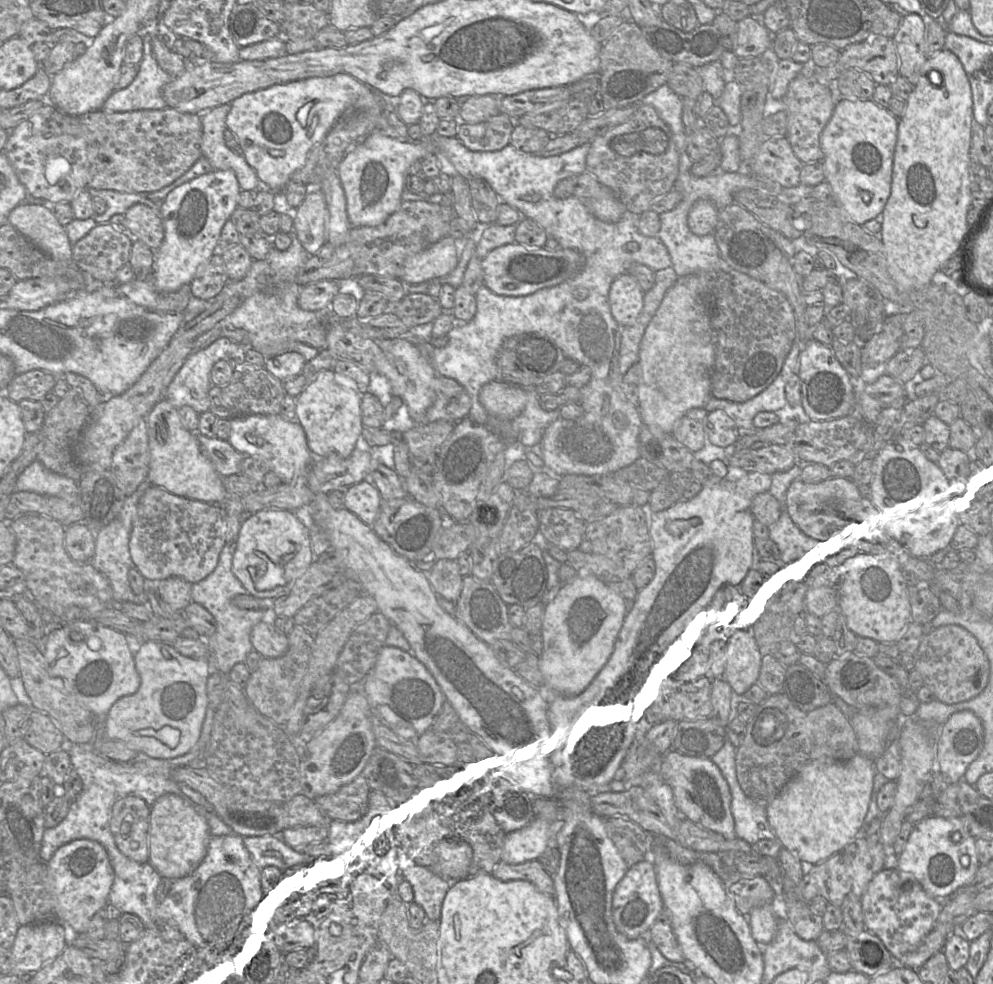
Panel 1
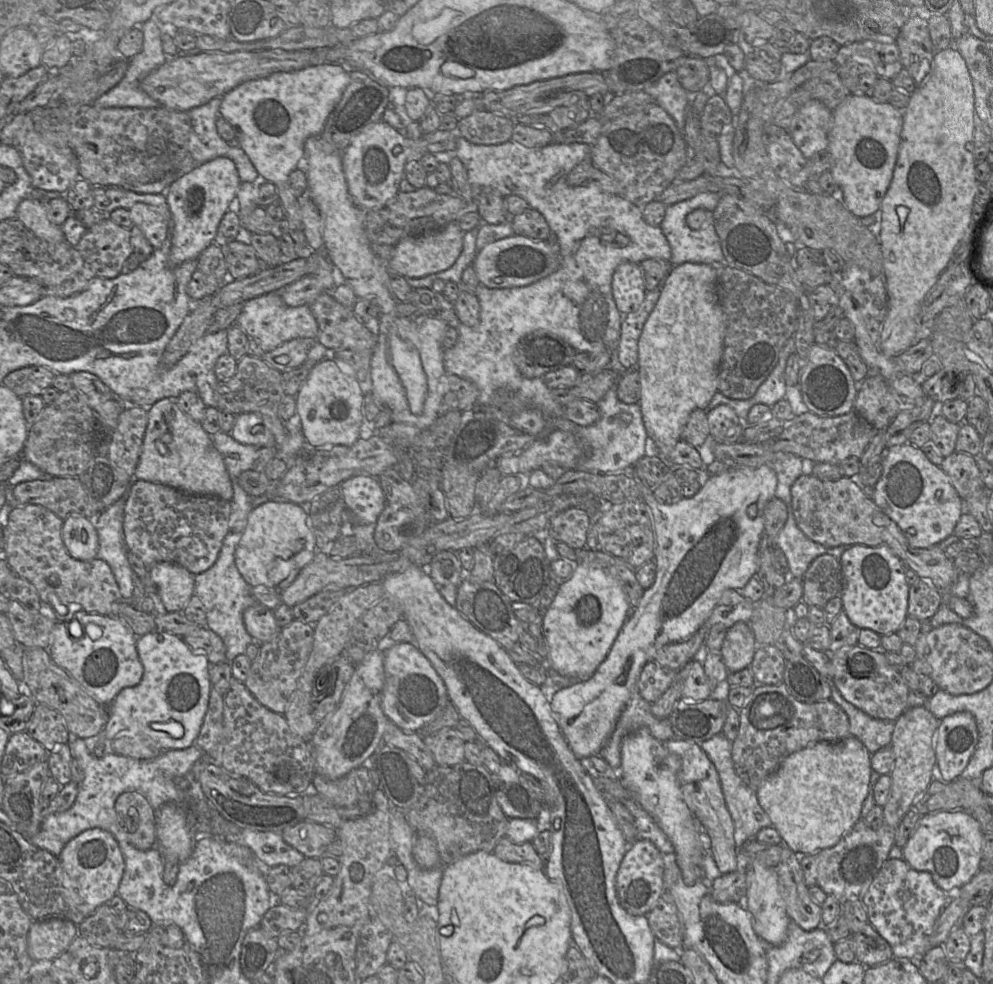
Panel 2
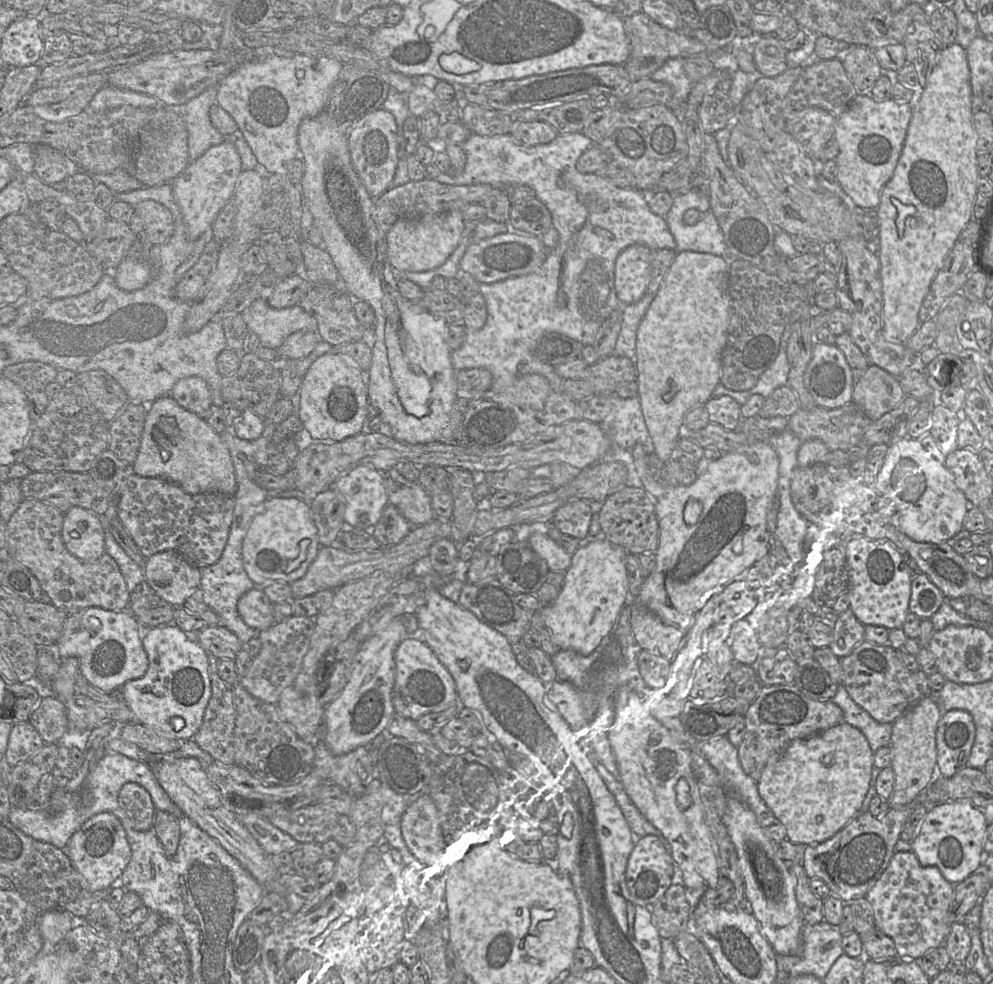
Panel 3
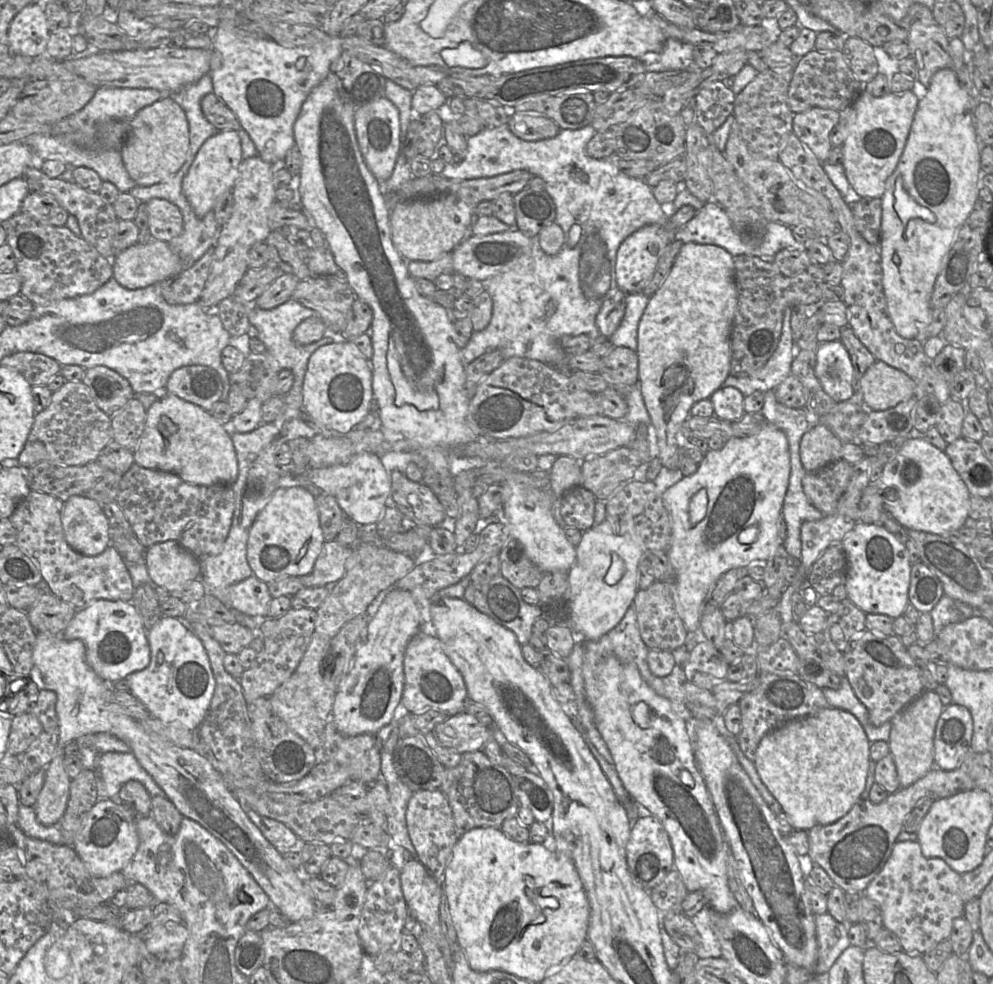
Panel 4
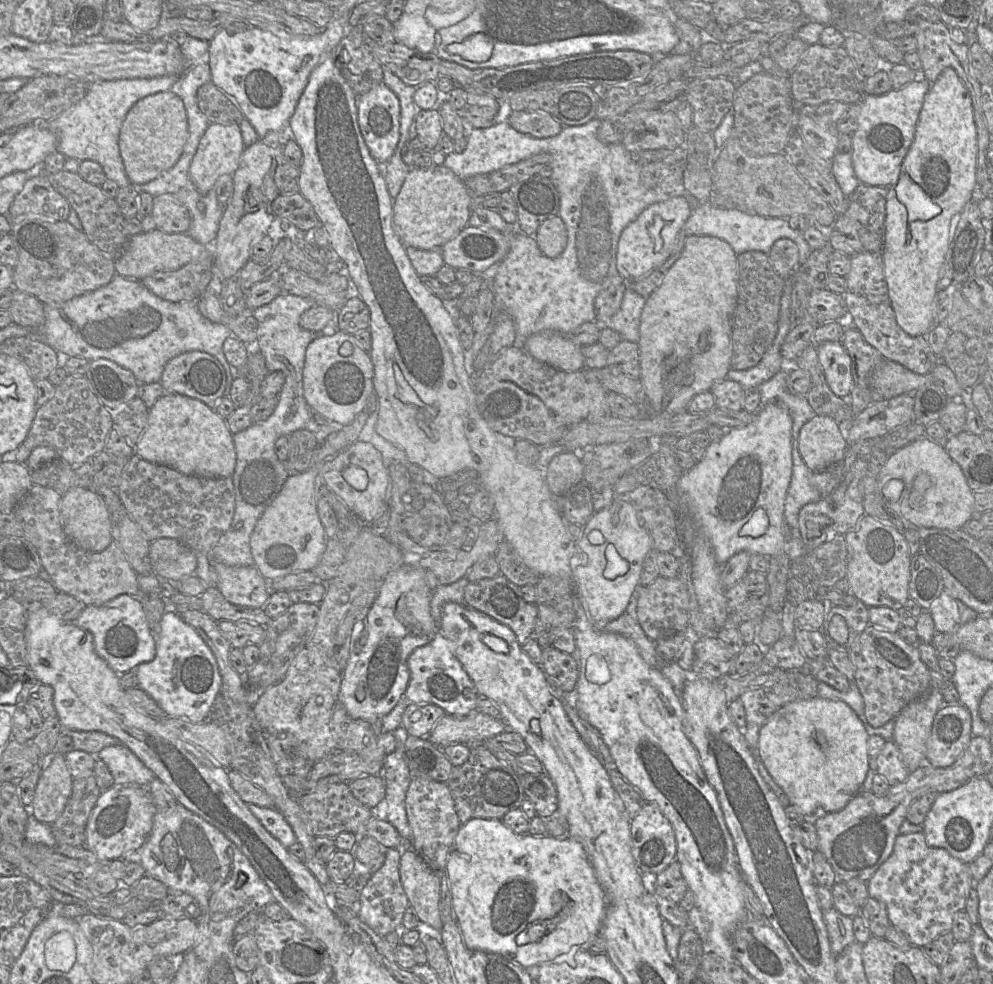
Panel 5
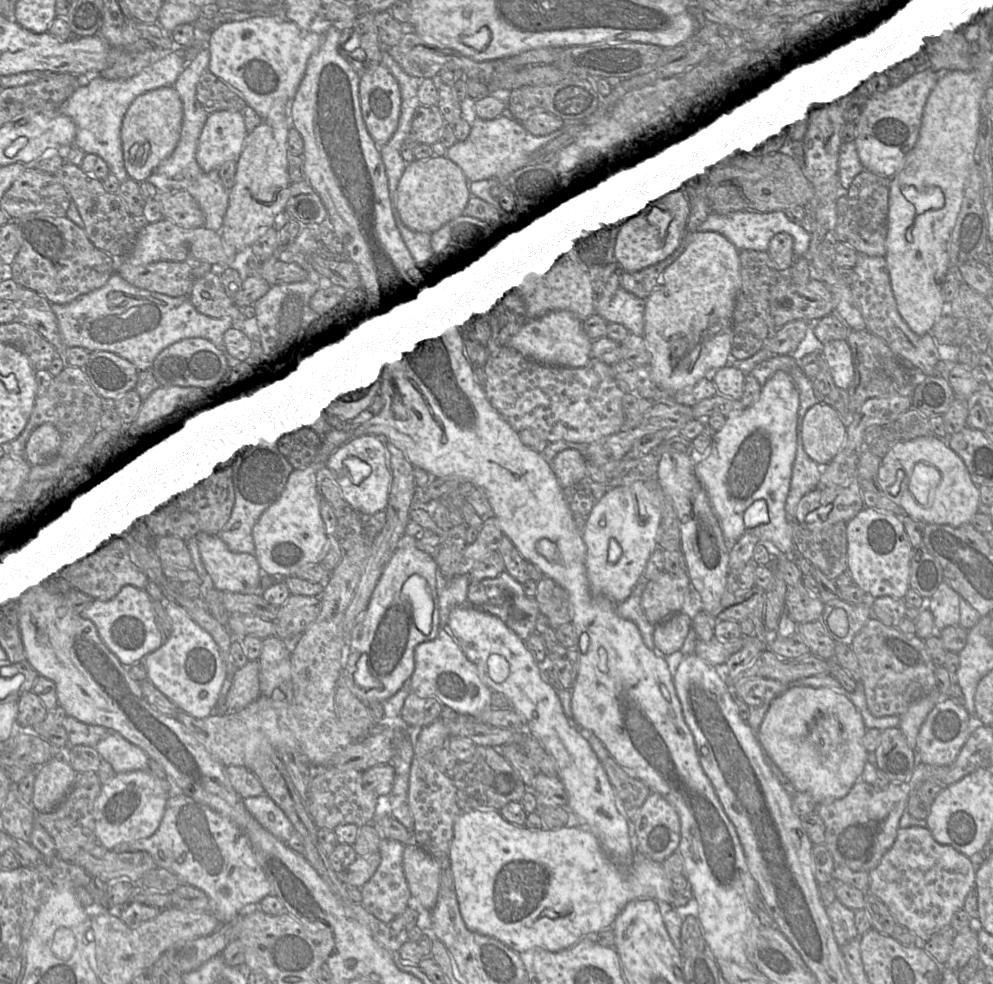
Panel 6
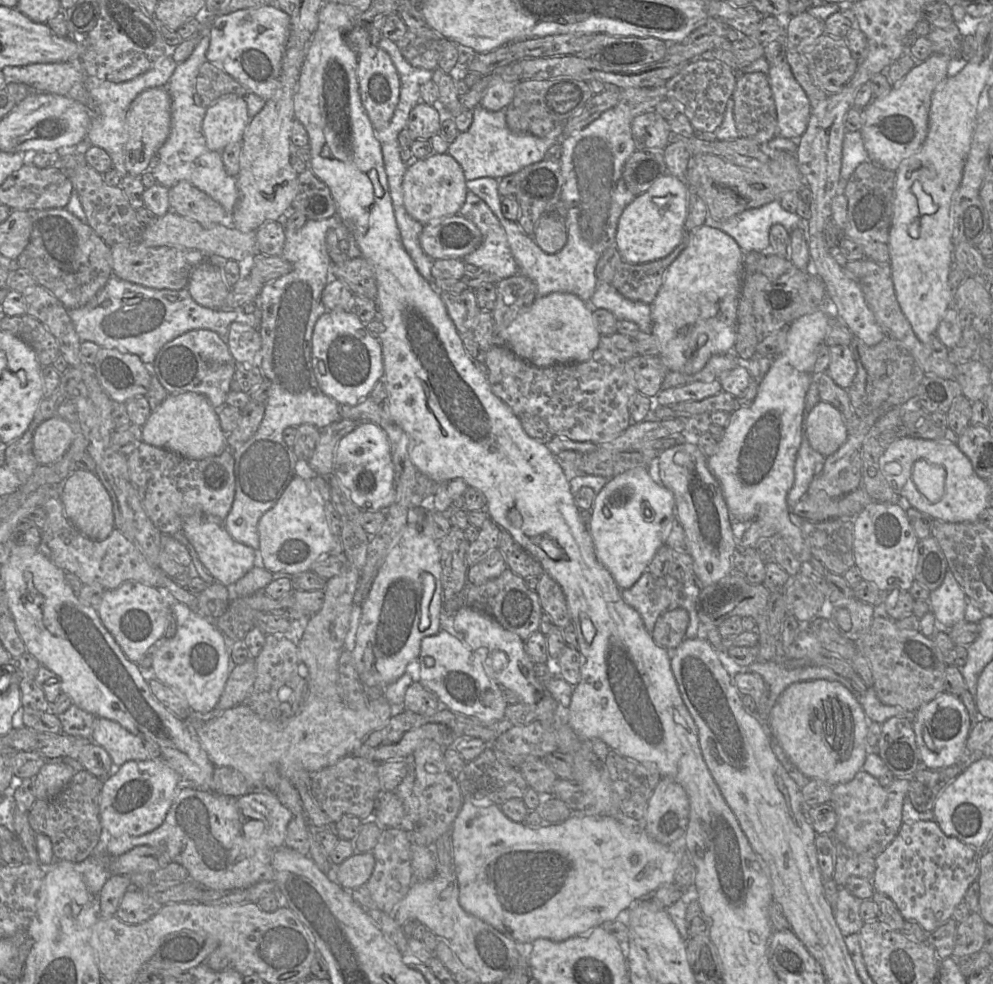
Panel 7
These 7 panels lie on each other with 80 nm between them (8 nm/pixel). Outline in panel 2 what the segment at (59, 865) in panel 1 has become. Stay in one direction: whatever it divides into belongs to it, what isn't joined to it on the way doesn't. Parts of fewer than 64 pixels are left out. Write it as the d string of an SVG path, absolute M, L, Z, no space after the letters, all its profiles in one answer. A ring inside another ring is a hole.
M101 828L83 831L65 845L59 858L64 874L82 901L77 910L85 917L118 893L125 862L119 844L110 832Z

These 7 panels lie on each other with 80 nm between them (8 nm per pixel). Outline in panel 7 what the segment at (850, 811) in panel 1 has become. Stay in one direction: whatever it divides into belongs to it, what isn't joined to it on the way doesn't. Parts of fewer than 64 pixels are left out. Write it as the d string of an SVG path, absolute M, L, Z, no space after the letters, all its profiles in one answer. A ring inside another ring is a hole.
M812 680L787 687L771 709L766 725L803 775L835 786L850 781L863 768L869 752L865 742L869 722L861 704L842 683Z

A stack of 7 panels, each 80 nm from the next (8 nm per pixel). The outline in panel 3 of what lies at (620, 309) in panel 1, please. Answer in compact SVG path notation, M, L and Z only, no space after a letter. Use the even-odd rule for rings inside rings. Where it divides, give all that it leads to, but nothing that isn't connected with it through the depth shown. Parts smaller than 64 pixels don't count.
M635 244L618 255L614 284L617 297L623 305L639 301L646 293L650 280L651 253L648 247Z

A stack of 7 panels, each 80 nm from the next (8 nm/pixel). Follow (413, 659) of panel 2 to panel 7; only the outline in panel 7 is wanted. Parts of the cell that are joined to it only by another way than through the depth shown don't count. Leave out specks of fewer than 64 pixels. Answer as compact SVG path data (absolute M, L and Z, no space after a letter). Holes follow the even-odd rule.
M440 629L435 635L424 637L420 644L418 659L420 663L418 681L426 689L433 692L445 707L485 724L496 724L504 721L508 704L503 688L486 674L484 664L477 652L470 650L457 637L443 629Z

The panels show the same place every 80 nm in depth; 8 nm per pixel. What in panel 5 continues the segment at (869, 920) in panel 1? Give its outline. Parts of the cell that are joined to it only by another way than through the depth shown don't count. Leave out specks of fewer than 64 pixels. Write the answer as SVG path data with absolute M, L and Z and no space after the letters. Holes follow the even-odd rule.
M923 832L899 833L892 853L867 882L868 895L885 905L891 925L900 929L914 946L921 948L952 930L954 914L965 909L970 890L974 886L968 863L943 848L930 847Z

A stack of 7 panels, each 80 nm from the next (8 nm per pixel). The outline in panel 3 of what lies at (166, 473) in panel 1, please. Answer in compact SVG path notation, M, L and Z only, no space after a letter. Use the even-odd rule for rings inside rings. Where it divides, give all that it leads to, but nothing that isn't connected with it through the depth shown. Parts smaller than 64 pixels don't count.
M170 394L156 399L147 407L140 448L133 466L134 473L139 476L165 479L190 494L216 492L234 496L237 490L233 462L220 434L205 419L181 406Z

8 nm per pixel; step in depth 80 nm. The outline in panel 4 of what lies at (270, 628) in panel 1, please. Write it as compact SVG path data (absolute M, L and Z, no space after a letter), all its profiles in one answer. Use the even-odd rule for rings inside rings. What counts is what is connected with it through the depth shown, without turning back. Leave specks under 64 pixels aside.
M254 574L230 586L229 596L234 609L252 617L266 617L272 599L267 583Z

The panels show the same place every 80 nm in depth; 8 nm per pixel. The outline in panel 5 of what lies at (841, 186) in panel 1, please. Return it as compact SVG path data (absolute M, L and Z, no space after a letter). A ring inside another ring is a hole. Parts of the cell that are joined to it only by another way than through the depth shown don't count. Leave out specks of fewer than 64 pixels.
M921 70L916 79L901 89L882 95L864 95L857 128L852 135L852 163L860 183L888 187L893 173L900 168L915 136L919 114L931 84Z

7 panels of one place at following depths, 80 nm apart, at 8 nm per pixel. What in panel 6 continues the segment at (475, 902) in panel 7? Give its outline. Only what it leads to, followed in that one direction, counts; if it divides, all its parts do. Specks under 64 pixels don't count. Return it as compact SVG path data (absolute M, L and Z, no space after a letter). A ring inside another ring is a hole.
M497 810L460 812L454 823L453 837L449 848L449 862L460 914L466 927L473 932L498 939L519 954L538 948L552 952L567 949L578 941L587 938L585 936L588 934L596 934L600 930L612 926L615 918L625 905L633 900L652 899L657 901L660 906L673 906L672 882L662 863L653 861L643 854L635 853L631 866L628 869L620 869L606 855L596 835L581 824L567 825L558 830L548 830L544 827L532 830L526 826L517 826L508 822Z

